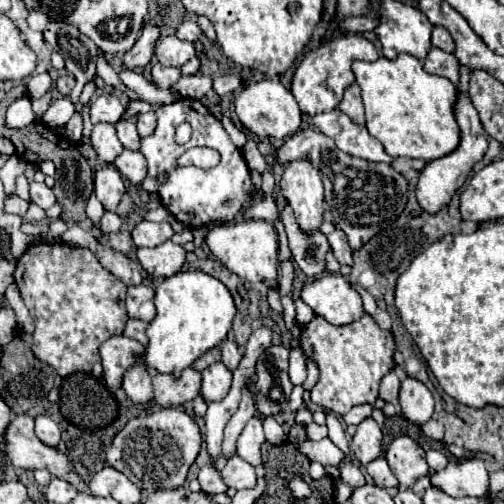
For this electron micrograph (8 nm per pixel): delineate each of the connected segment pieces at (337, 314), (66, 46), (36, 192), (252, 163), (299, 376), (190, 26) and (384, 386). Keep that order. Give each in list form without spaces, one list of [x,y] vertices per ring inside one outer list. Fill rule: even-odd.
[[[324,274],[320,280],[306,284],[302,288],[302,302],[334,326],[352,324],[364,314],[360,294],[350,288],[342,274]]]
[[[52,20],[44,30],[44,40],[54,52],[58,52],[66,60],[66,72],[74,74],[76,86],[72,88],[68,98],[72,100],[72,104],[78,104],[84,84],[96,74],[96,44],[88,36],[80,34],[80,30],[76,30],[76,26],[72,26],[70,22]]]
[[[30,182],[30,200],[44,210],[48,210],[56,202],[54,192],[46,184],[38,184],[38,182]]]
[[[250,138],[248,144],[244,146],[244,158],[246,158],[246,162],[248,162],[248,166],[250,166],[252,170],[258,170],[258,172],[266,170],[266,160],[264,160],[264,156],[260,154],[258,144],[256,144],[254,138]]]
[[[300,348],[290,350],[288,374],[290,374],[290,382],[294,386],[302,386],[304,384],[304,380],[306,380],[306,358],[304,358],[304,352]]]
[[[186,20],[186,22],[182,22],[182,24],[178,26],[178,30],[176,30],[176,36],[178,36],[180,40],[186,40],[186,42],[194,42],[194,40],[198,40],[200,34],[202,34],[202,30],[198,28],[198,24],[196,24],[194,20]]]
[[[394,370],[382,378],[382,384],[380,384],[380,394],[378,398],[382,398],[384,402],[390,402],[394,406],[398,406],[398,392],[400,392],[400,380],[396,378]]]

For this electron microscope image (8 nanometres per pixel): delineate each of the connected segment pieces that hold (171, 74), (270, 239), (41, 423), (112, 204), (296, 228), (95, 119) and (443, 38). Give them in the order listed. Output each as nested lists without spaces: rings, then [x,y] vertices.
[[[154,64],[152,66],[152,76],[154,76],[156,86],[170,88],[182,74],[180,74],[180,68],[164,68],[162,64]]]
[[[242,220],[228,226],[208,226],[204,236],[210,252],[220,260],[230,272],[238,274],[248,282],[274,282],[278,276],[278,250],[276,250],[276,230],[272,222],[264,220]]]
[[[38,416],[36,418],[36,436],[40,442],[44,442],[46,446],[56,448],[60,442],[60,428],[54,420],[50,420],[48,416]]]
[[[106,164],[106,166],[96,170],[96,174],[94,174],[94,192],[96,192],[96,198],[102,202],[102,206],[106,210],[110,210],[110,212],[116,210],[120,198],[126,192],[122,176],[116,170],[116,166]]]
[[[290,206],[282,210],[280,220],[288,234],[292,260],[306,276],[322,276],[326,272],[326,254],[330,252],[328,238],[320,230],[312,234],[300,230],[300,224],[296,222]]]
[[[100,94],[90,104],[92,124],[98,124],[98,122],[112,122],[114,124],[122,118],[124,112],[126,112],[126,108],[122,106],[122,102],[114,94]]]
[[[434,26],[434,30],[432,30],[432,46],[440,48],[444,52],[454,52],[452,36],[448,34],[448,30],[444,30],[444,26]]]

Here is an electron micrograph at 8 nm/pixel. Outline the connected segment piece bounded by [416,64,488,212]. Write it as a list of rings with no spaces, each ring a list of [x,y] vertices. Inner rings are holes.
[[[460,64],[460,82],[458,82],[458,94],[456,94],[456,102],[454,102],[454,114],[456,114],[456,122],[460,126],[460,144],[456,150],[452,150],[452,154],[446,154],[444,158],[436,158],[432,162],[426,164],[426,168],[420,172],[418,178],[418,188],[416,188],[416,198],[420,202],[420,206],[426,212],[436,212],[438,208],[446,206],[452,198],[452,194],[466,182],[468,174],[472,172],[472,166],[476,162],[480,162],[486,154],[486,132],[482,128],[478,110],[472,106],[470,94],[468,94],[468,80],[470,80],[470,70],[468,66]]]

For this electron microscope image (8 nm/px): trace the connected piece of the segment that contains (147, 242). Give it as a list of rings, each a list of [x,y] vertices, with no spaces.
[[[138,222],[132,230],[132,238],[136,246],[158,246],[174,236],[174,230],[168,222]]]

